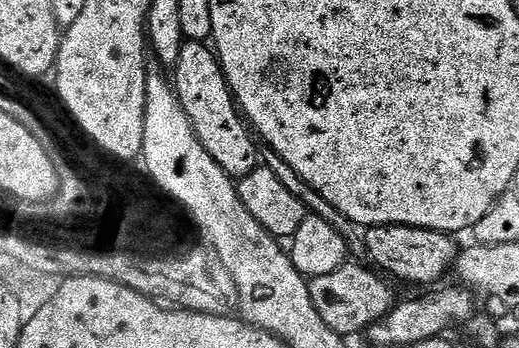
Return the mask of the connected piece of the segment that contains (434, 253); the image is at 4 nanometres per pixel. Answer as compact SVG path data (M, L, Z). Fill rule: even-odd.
M371 226L363 235L368 261L378 271L384 272L390 279L418 282L421 286L427 285L428 282L440 283L442 281L440 278L454 269L459 251L458 244L453 243L456 241L442 230L428 230L414 226Z

